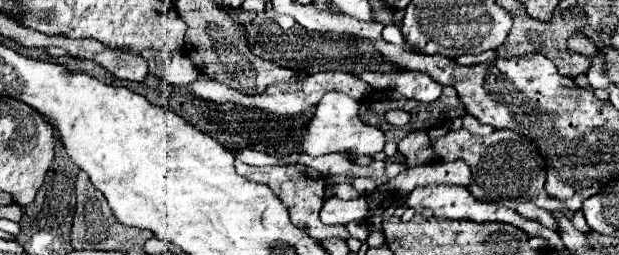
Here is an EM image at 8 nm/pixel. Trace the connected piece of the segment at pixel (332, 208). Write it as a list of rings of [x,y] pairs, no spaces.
[[[361,195],[357,199],[351,201],[343,201],[343,199],[329,199],[323,209],[321,209],[321,221],[325,225],[347,225],[351,221],[365,221],[367,217],[373,217],[373,209],[369,207],[369,197]]]

